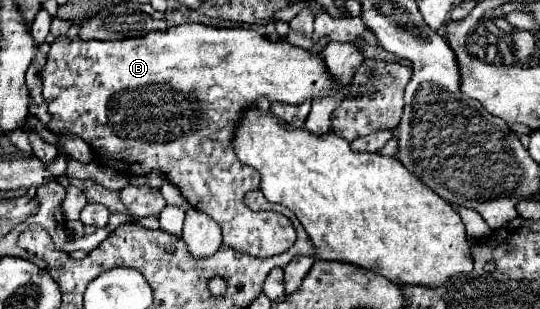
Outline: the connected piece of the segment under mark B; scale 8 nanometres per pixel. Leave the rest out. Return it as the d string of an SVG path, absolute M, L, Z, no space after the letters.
M181 24L181 26L173 26L167 30L157 30L157 32L149 32L143 38L137 40L121 40L121 42L101 42L101 40L81 40L81 38L57 38L51 44L51 50L47 54L47 64L41 72L41 80L43 80L43 98L49 106L49 114L51 120L47 122L47 128L51 132L71 132L77 134L79 138L83 138L95 152L97 152L97 160L107 166L113 168L115 172L127 176L127 174L147 174L151 170L161 170L167 174L167 178L181 188L181 194L189 200L189 204L193 204L193 208L205 212L207 216L211 216L219 226L221 226L221 234L223 234L223 244L237 250L237 252L245 252L249 256L259 256L259 258L267 258L267 256L275 256L281 254L285 250L289 250L295 244L295 230L291 226L291 220L285 218L281 214L271 214L271 212L253 212L245 206L245 194L251 190L259 188L261 176L255 168L243 164L237 160L237 154L233 150L233 138L235 138L235 130L237 124L241 122L241 116L259 104L261 98L267 98L271 104L273 102L281 102L281 104L301 104L305 100L313 100L313 98L323 98L323 96L333 96L339 92L347 92L347 98L351 98L351 90L353 86L343 86L339 84L329 72L327 66L321 58L321 54L311 54L309 50L297 48L285 40L269 40L261 34L257 34L251 28L215 28L215 26L205 26L205 24Z

